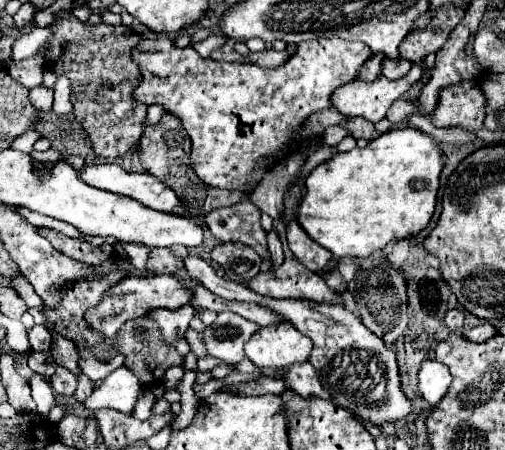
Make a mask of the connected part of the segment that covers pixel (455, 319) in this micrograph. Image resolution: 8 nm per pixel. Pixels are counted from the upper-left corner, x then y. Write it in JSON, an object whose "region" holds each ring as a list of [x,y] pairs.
{"region":[[[449,309],[449,311],[445,313],[445,323],[447,323],[449,329],[459,329],[459,327],[463,327],[463,319],[465,319],[465,315],[463,315],[463,311],[459,311],[459,309]]]}

